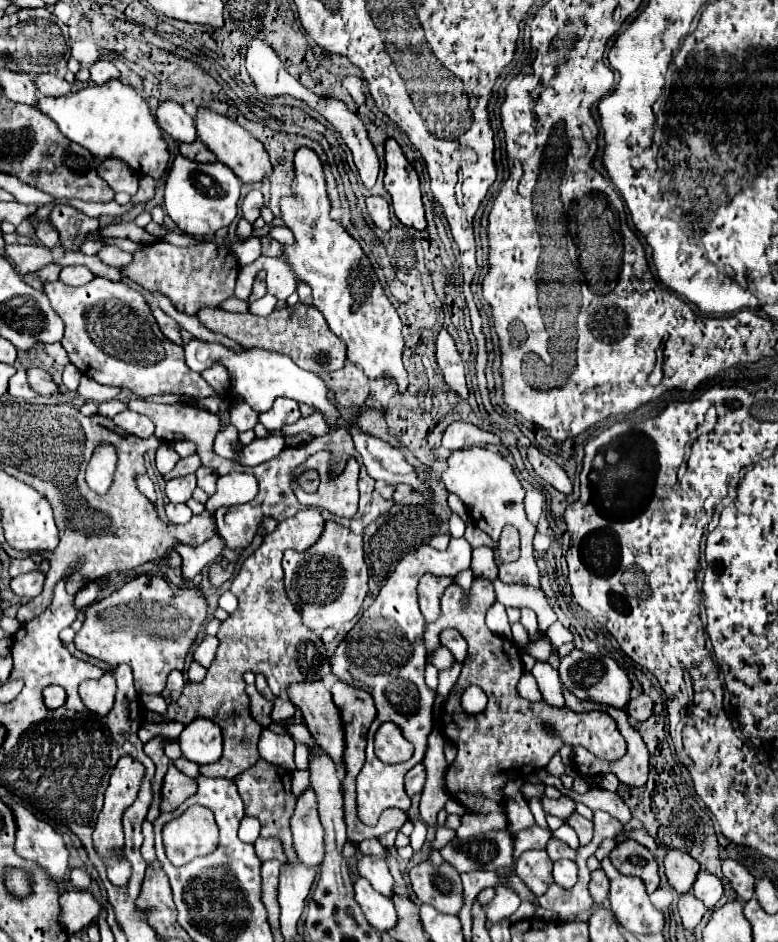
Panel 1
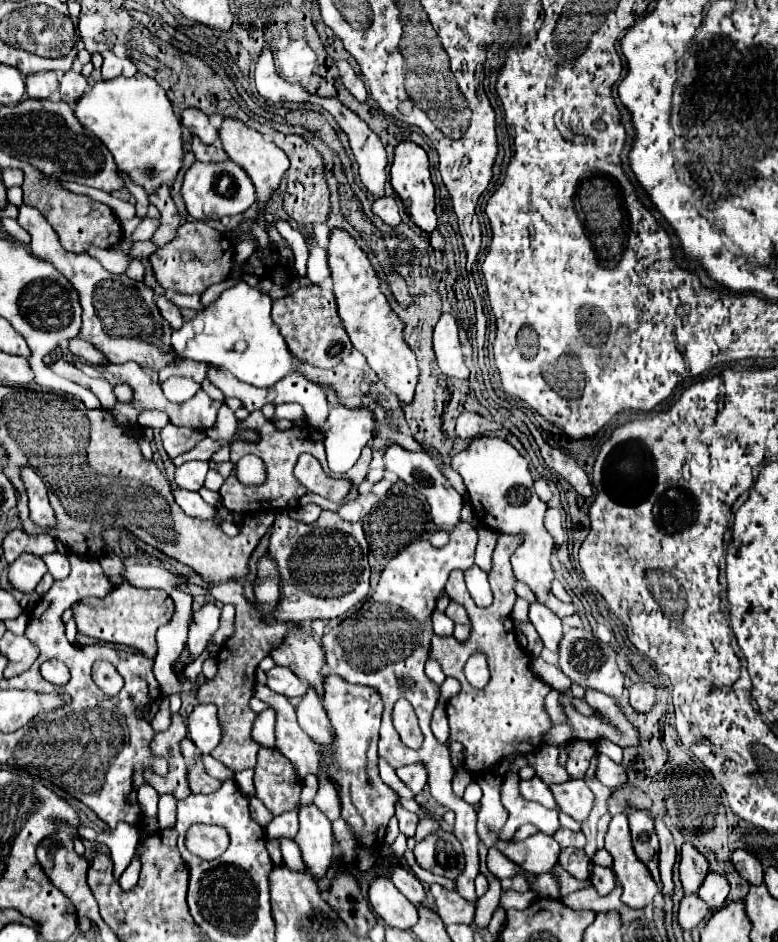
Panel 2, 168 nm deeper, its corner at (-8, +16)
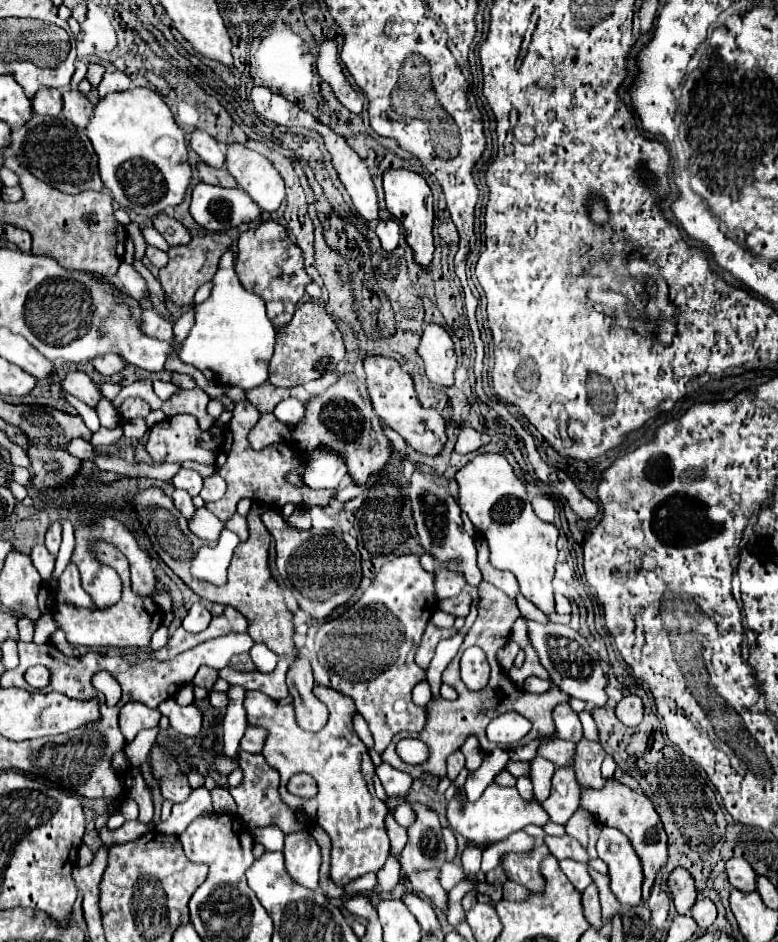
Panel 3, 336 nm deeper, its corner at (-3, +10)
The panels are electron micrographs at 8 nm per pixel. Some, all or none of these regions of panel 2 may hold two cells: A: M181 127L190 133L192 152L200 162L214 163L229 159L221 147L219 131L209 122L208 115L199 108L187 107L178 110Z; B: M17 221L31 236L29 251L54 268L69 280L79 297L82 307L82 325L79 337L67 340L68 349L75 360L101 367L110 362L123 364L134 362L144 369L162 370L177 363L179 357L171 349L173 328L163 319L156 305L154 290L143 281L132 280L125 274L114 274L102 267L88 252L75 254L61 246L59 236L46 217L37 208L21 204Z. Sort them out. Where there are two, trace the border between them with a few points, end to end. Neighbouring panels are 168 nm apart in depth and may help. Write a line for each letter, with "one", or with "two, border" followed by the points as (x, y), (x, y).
A: two, border (191, 136), (195, 135), (203, 143), (219, 144)
B: two, border (78, 337), (85, 339), (95, 346), (108, 361)

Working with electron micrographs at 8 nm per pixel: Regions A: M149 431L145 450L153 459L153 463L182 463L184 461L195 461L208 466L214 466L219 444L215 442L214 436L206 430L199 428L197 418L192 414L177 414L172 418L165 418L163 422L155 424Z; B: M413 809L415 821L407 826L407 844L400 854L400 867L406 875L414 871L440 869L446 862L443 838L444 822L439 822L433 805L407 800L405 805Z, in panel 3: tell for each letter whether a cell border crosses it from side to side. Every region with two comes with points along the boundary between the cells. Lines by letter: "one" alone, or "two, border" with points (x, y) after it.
A: one
B: one

